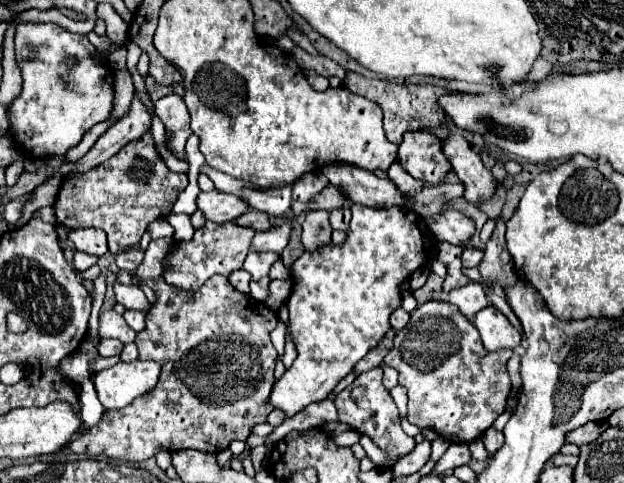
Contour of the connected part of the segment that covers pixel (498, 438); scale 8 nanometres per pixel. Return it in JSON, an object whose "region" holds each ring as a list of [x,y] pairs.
{"region":[[[492,427],[492,429],[488,429],[488,431],[482,435],[482,441],[484,441],[488,453],[496,453],[496,451],[502,447],[502,443],[504,443],[504,433],[502,433],[502,431],[496,431],[496,429]]]}

